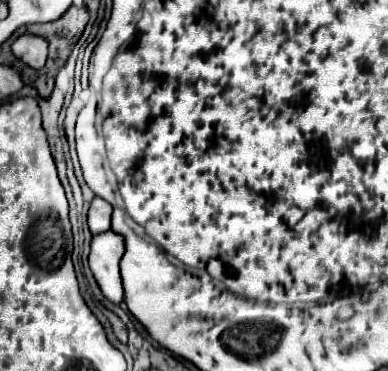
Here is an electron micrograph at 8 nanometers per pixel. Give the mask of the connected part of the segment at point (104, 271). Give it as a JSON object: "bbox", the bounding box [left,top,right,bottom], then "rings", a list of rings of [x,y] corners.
{"bbox":[89,231,123,301],"rings":[[[105,231],[93,237],[91,241],[91,253],[89,253],[89,267],[103,291],[103,295],[113,301],[123,301],[123,285],[119,275],[119,261],[123,257],[123,237]]]}

